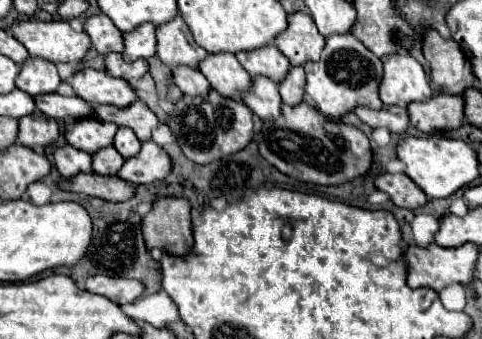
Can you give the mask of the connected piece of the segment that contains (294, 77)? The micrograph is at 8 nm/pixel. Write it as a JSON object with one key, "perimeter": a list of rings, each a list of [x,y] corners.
{"perimeter":[[[291,67],[283,81],[277,83],[279,95],[287,105],[299,105],[305,95],[305,73],[303,67]]]}

